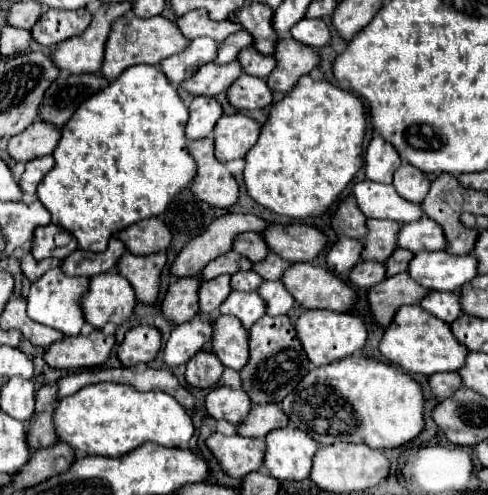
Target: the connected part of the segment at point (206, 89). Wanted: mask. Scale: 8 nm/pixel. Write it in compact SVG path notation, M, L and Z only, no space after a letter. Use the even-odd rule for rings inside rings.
M232 61L228 65L206 63L192 77L182 81L180 87L194 97L198 97L198 95L214 97L218 93L224 93L232 85L232 81L240 77L240 73L242 73L242 69L238 65L238 61Z

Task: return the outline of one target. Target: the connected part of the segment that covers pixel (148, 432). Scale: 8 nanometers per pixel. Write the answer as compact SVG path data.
M122 383L86 385L78 393L60 399L54 409L54 427L58 439L70 445L78 455L102 455L102 457L122 457L148 441L154 441L164 447L188 447L188 441L194 435L194 423L190 415L174 397L160 391L138 391L136 387Z

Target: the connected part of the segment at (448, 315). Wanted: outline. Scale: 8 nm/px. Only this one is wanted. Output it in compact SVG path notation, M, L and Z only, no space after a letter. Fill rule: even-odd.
M430 291L420 303L418 303L424 311L440 317L442 321L450 323L454 321L462 311L458 305L458 293L446 293L446 291Z

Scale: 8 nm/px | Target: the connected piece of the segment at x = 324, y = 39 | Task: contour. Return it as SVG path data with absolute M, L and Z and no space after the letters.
M302 19L290 29L290 35L308 47L322 47L330 41L328 25L322 19Z

